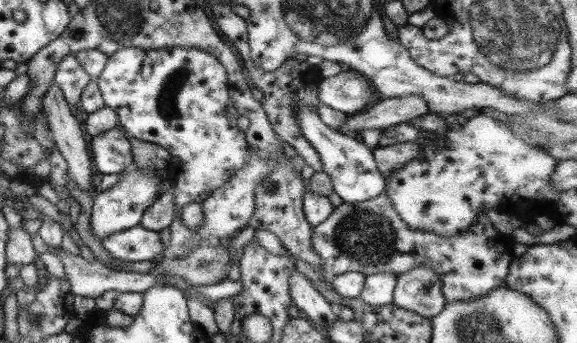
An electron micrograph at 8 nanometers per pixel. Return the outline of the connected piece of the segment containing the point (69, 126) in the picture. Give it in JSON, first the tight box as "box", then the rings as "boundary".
{"box":[40,85,92,192],"boundary":[[[56,85],[49,86],[40,100],[42,101],[41,111],[45,114],[48,123],[48,133],[51,133],[54,146],[67,163],[66,175],[75,183],[77,189],[88,192],[91,185],[92,162],[89,160],[89,153],[85,153],[87,143],[83,138],[83,131],[79,129],[79,123],[71,114],[72,107],[64,100],[61,90]]]}

